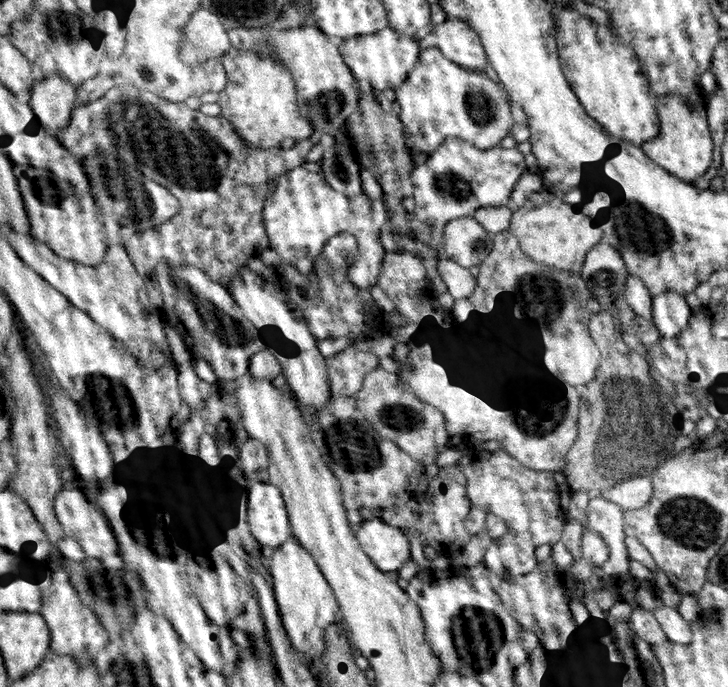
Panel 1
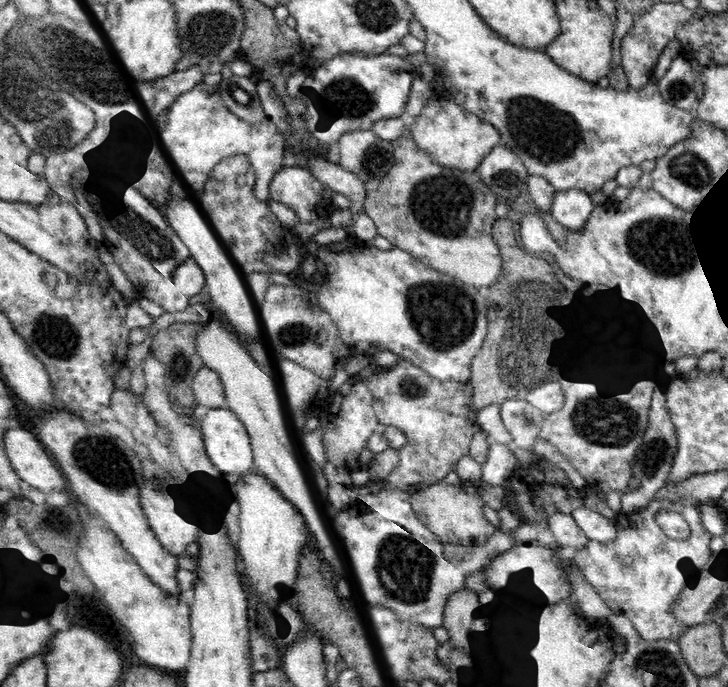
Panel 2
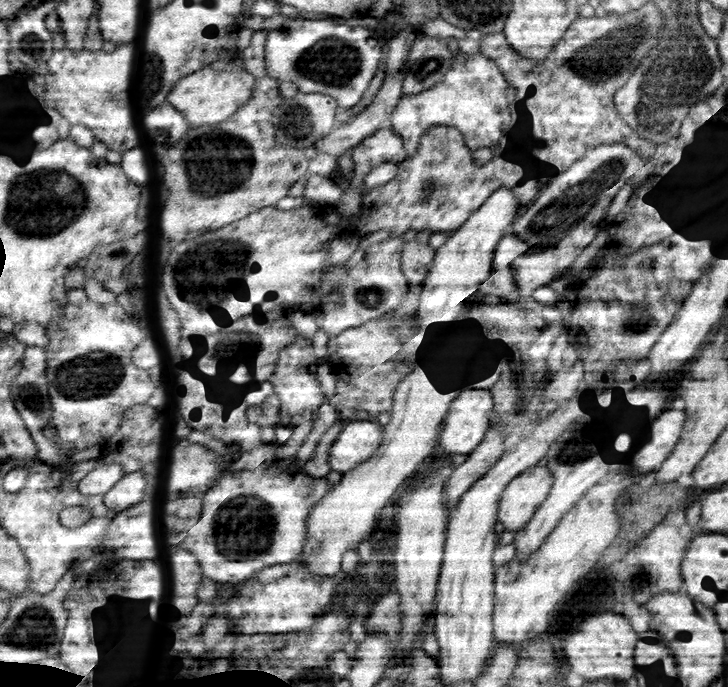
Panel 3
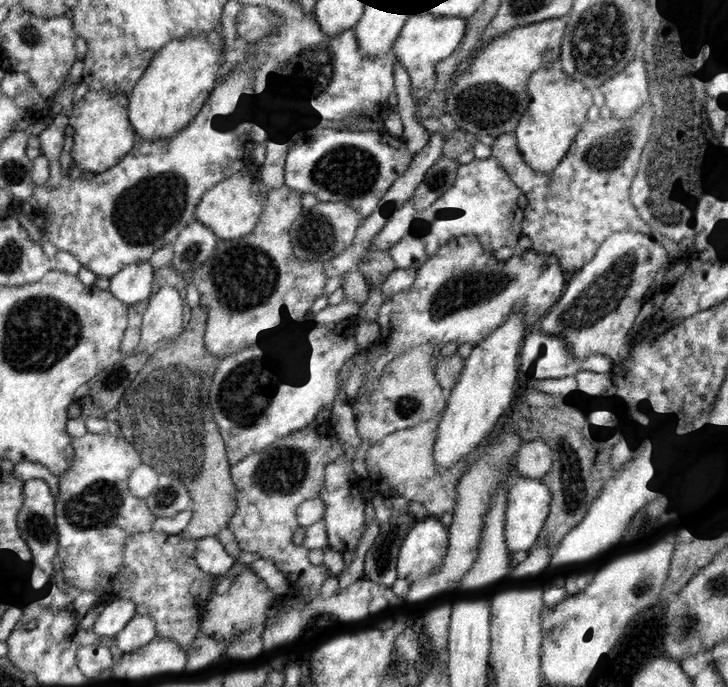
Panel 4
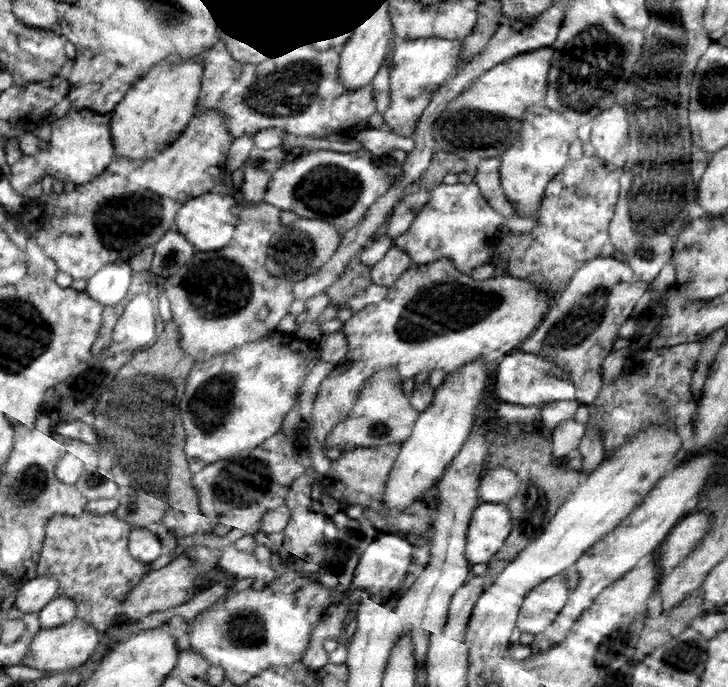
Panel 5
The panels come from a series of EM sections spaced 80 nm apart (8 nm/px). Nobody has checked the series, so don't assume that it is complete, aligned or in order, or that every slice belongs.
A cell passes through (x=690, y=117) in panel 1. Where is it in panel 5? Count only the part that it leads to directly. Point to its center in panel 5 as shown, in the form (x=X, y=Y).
(x=80, y=149)

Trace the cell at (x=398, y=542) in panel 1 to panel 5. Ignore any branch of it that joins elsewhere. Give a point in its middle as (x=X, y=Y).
(x=383, y=563)

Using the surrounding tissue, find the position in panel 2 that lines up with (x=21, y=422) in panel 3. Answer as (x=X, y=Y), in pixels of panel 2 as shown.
(x=668, y=469)

